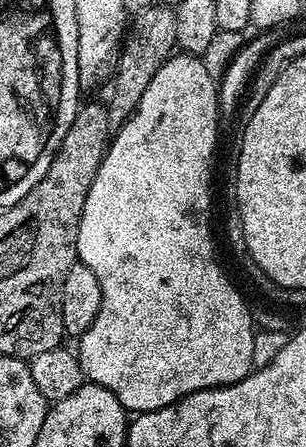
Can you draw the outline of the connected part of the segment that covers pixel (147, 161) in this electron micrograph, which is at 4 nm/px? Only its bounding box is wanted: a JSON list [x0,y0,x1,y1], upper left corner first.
[77,56,257,414]

